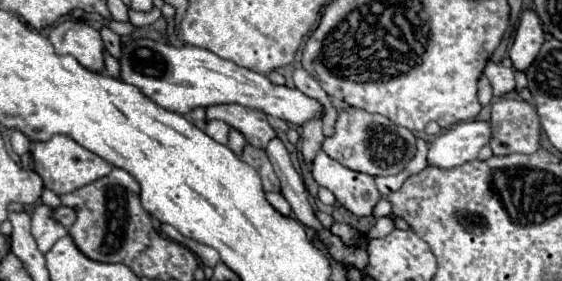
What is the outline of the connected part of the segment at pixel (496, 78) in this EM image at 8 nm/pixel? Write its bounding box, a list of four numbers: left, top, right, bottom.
[484,63,516,97]

